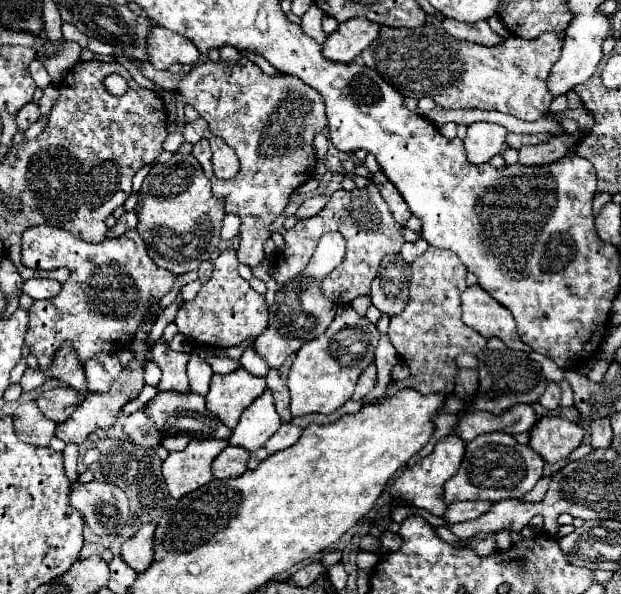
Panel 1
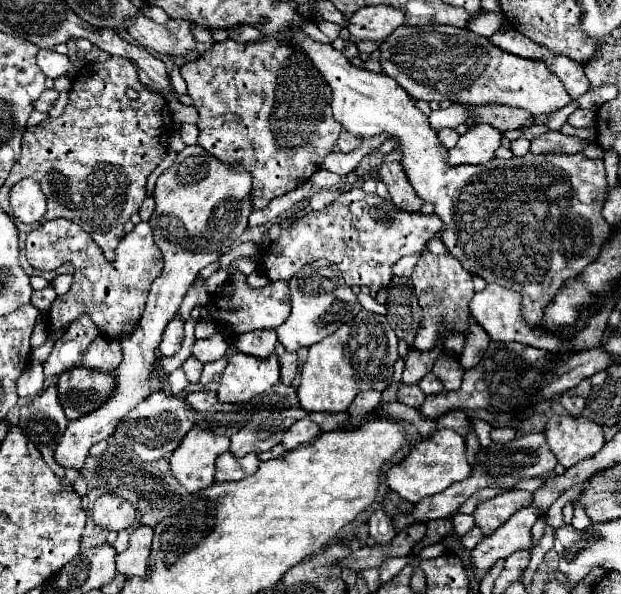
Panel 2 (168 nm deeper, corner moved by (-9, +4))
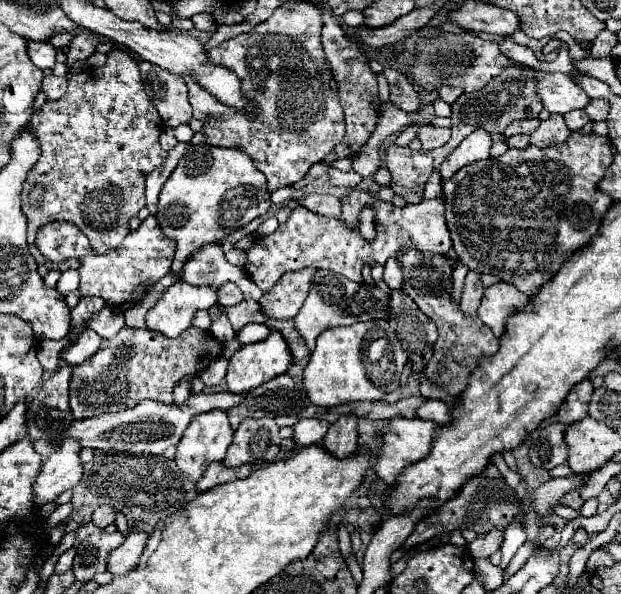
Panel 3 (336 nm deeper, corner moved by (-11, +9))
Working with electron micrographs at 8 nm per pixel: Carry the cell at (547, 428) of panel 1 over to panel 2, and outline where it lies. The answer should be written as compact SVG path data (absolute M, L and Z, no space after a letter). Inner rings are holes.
M553 415L545 427L545 435L563 467L573 467L603 447L603 431L589 417Z

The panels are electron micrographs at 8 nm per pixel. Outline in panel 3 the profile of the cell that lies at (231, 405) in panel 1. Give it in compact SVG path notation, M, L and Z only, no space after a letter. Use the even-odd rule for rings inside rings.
M271 330L269 338L257 344L241 346L229 360L225 376L227 390L231 394L243 394L251 388L265 384L267 380L287 372L293 358L283 336Z

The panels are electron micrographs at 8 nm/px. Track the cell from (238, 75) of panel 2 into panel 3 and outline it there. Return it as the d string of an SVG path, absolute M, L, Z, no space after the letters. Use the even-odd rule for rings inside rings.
M285 2L251 32L211 48L207 58L235 72L241 80L243 96L247 92L247 100L255 106L247 114L245 110L231 110L223 102L215 102L203 86L195 86L195 78L187 78L193 118L203 122L201 132L207 144L241 148L249 154L267 176L269 192L299 182L311 164L325 160L335 144L341 142L345 114L335 94L335 76L321 46L321 12L313 4Z

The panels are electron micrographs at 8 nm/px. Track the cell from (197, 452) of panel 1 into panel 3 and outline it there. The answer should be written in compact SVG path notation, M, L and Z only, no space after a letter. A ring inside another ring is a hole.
M211 410L211 412L205 412L201 416L193 418L191 424L187 426L187 430L183 432L183 438L177 444L175 462L177 462L179 470L191 482L199 482L211 462L217 462L217 460L225 458L227 448L231 444L231 438L233 438L233 428L231 428L231 424L227 420L227 412L223 412L223 410Z

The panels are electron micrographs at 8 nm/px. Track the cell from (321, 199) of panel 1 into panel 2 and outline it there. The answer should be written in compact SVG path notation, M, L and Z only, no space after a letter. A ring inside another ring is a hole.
M317 191L309 197L309 205L311 209L325 209L327 205L333 203L335 197L337 197L337 191Z

